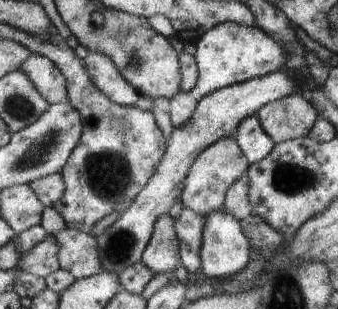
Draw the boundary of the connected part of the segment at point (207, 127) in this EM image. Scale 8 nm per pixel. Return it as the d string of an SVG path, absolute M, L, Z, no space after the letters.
M282 70L276 74L268 74L264 78L255 78L254 80L250 80L250 82L233 84L232 86L228 86L228 88L222 88L222 90L214 90L212 94L208 94L204 100L201 100L197 105L196 112L194 112L186 124L180 126L180 128L174 128L167 140L166 154L160 161L160 164L158 164L157 173L150 179L146 188L142 190L142 194L134 200L134 206L130 206L112 226L108 227L108 230L104 234L98 236L98 250L101 251L104 271L120 274L126 268L132 266L132 264L136 264L136 262L142 260L146 248L148 248L150 241L153 240L153 232L158 224L158 218L165 217L166 214L169 214L172 206L174 206L174 202L177 200L182 203L182 192L186 190L186 178L189 177L190 168L194 166L194 162L202 156L202 153L205 153L210 146L214 146L216 142L234 137L241 122L250 115L257 114L258 110L266 106L266 104L298 93L298 90L300 90L298 76L292 76L290 72Z

